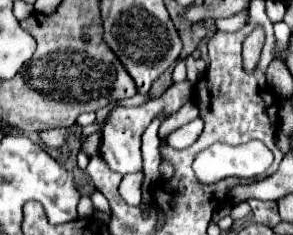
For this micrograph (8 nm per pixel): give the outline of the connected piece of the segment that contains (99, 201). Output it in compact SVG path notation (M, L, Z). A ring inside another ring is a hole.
M94 189L93 192L91 193L91 200L93 202L95 209L102 211L103 213L111 216L111 211L110 211L108 201L104 197L104 195L102 195L102 193Z

